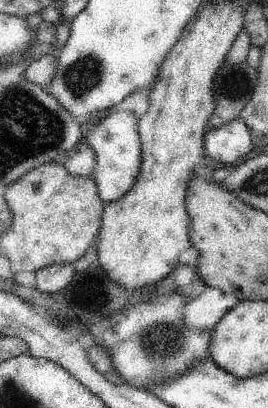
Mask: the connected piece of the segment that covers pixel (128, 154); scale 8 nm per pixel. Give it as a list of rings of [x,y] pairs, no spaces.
[[[112,108],[110,116],[90,126],[86,139],[89,146],[95,150],[97,163],[92,178],[100,200],[105,205],[119,201],[134,188],[142,164],[141,140],[134,112]]]

